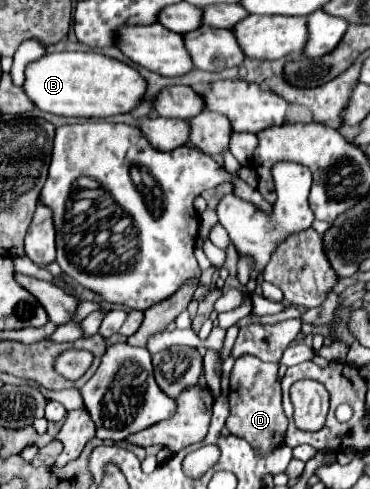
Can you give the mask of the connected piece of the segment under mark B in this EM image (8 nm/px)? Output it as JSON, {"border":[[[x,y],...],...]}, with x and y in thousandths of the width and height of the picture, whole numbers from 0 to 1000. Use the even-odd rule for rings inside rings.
{"border":[[[176,104],[127,108],[89,125],[68,145],[62,182],[111,227],[170,239],[284,243],[349,231],[381,215],[397,190],[397,162],[381,157],[365,137],[289,112],[251,104]]]}

